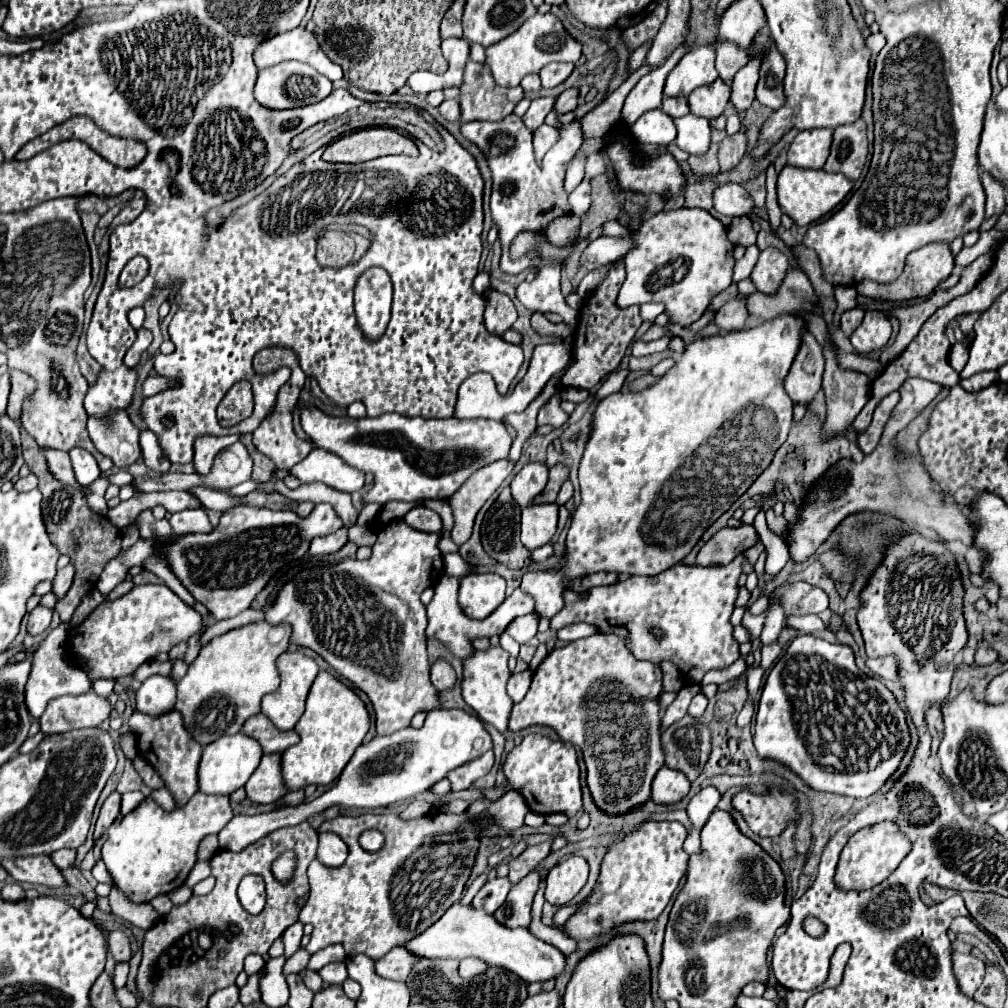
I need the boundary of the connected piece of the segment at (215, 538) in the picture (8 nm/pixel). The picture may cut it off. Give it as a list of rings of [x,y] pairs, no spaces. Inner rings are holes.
[[[318,504],[310,516],[302,518],[290,510],[270,510],[253,506],[236,506],[220,516],[220,524],[208,534],[180,534],[172,542],[156,538],[140,538],[128,550],[120,550],[100,574],[98,590],[108,594],[122,582],[132,566],[142,566],[154,554],[166,560],[172,574],[186,586],[186,590],[200,600],[216,620],[232,618],[250,608],[258,592],[270,578],[288,562],[304,558],[310,542],[316,536],[326,536],[342,528],[330,504]]]

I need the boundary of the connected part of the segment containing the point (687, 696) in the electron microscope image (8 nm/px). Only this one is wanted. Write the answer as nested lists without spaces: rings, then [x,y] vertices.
[[[684,686],[684,688],[678,692],[676,700],[666,708],[666,712],[664,712],[664,716],[662,716],[662,724],[660,724],[662,732],[664,732],[672,722],[680,720],[680,718],[686,714],[686,710],[688,710],[688,706],[690,706],[690,700],[692,700],[698,692],[700,692],[700,686]]]

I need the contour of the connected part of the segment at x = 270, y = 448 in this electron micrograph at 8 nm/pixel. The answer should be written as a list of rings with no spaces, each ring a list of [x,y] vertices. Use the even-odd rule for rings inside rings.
[[[292,352],[284,354],[284,362],[288,362],[290,370],[292,370],[292,376],[290,380],[280,388],[278,392],[278,402],[276,402],[276,408],[274,412],[254,430],[254,444],[258,446],[258,450],[266,456],[272,458],[274,464],[278,464],[278,468],[290,468],[294,466],[296,462],[300,462],[312,448],[314,444],[312,442],[306,442],[306,440],[300,440],[294,430],[292,430],[292,410],[296,408],[298,400],[300,400],[300,392],[304,388],[304,382],[306,382],[306,376],[304,372],[300,372],[300,366],[298,366],[298,360],[294,358]]]

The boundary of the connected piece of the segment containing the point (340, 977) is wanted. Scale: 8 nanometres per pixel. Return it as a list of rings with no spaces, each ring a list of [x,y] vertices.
[[[333,962],[318,971],[324,983],[328,985],[341,985],[348,977],[345,962]]]

